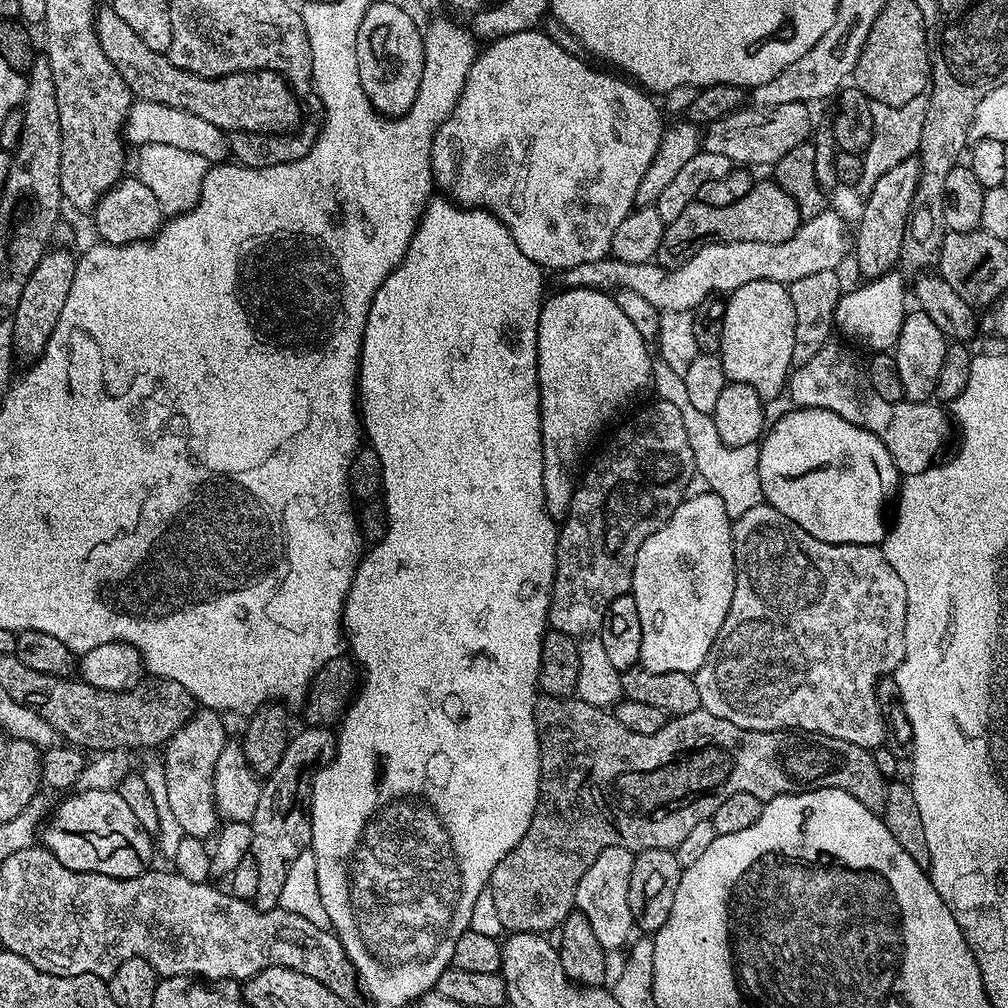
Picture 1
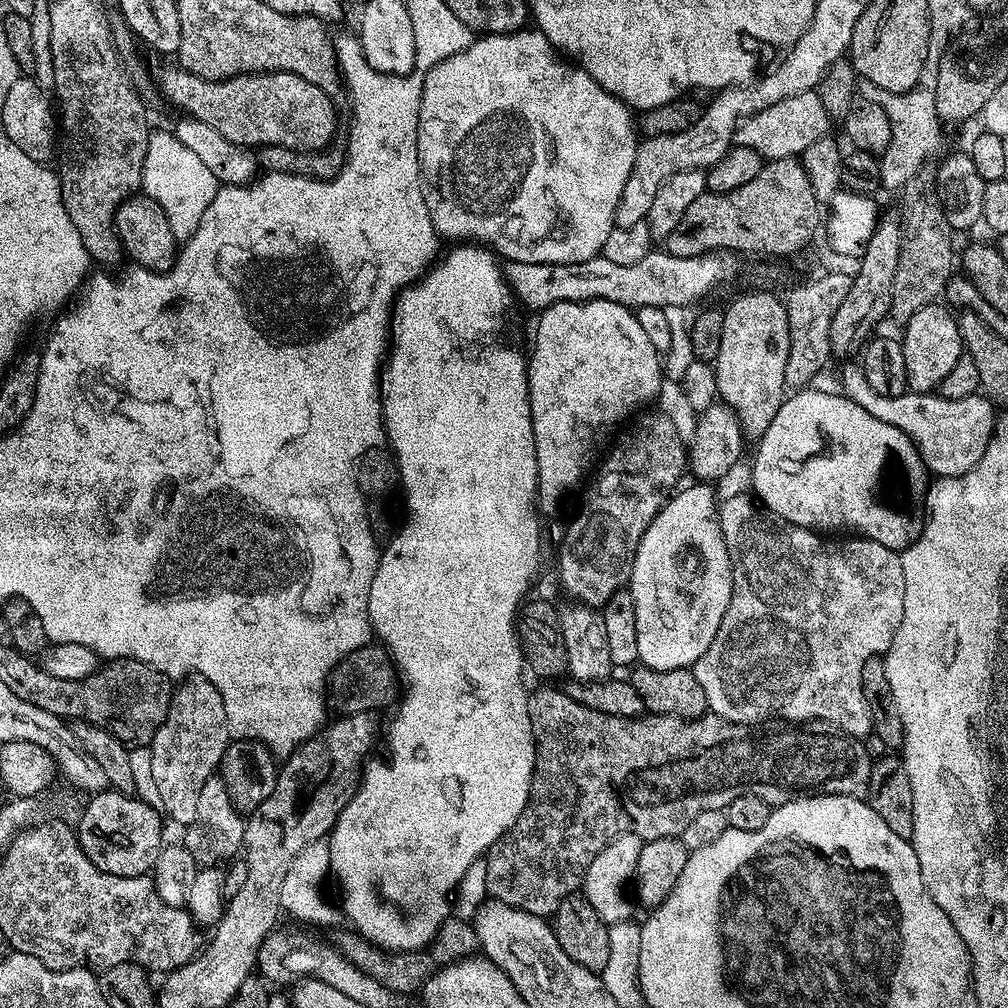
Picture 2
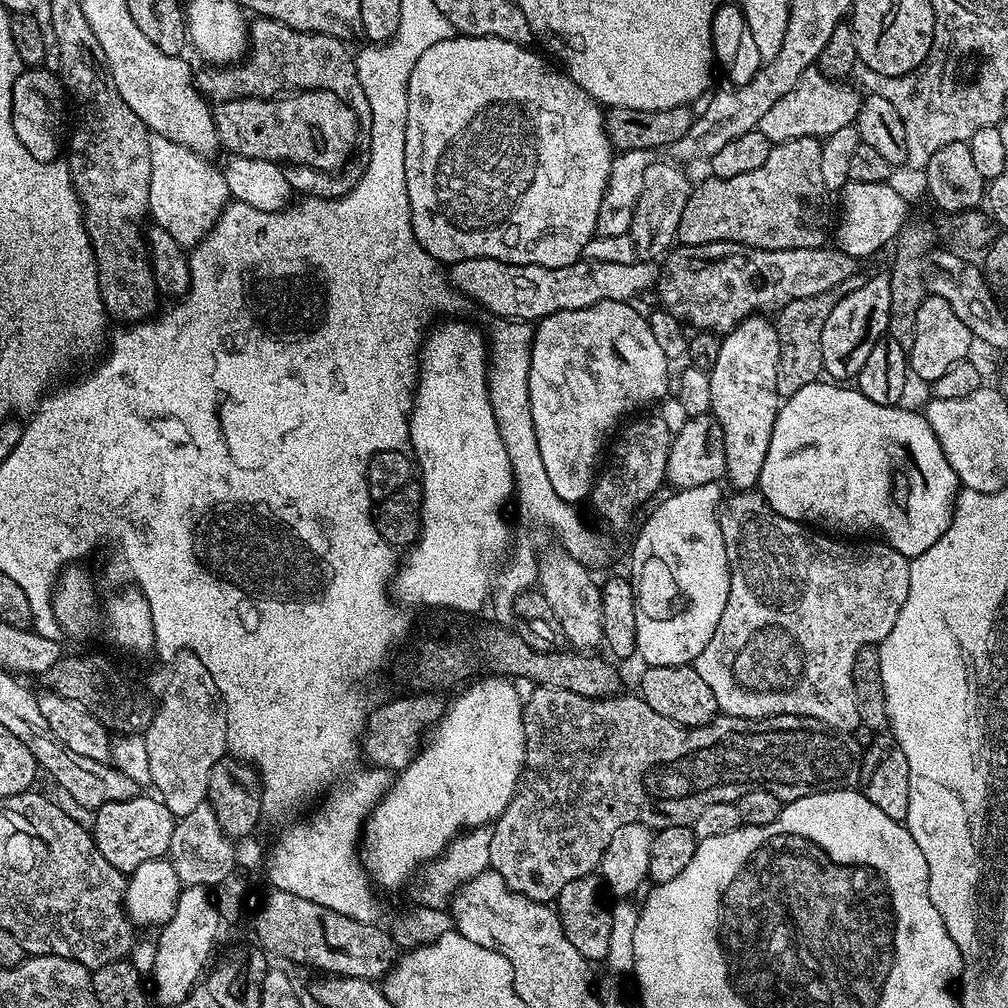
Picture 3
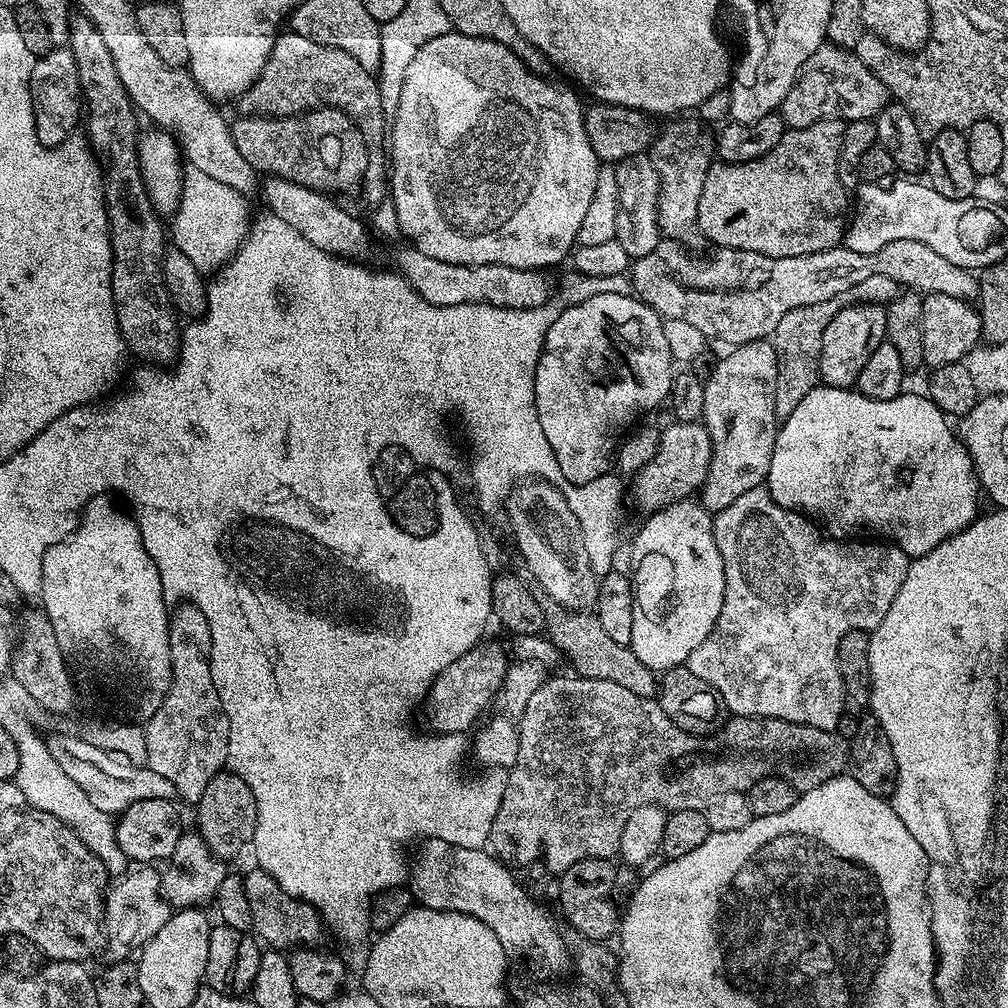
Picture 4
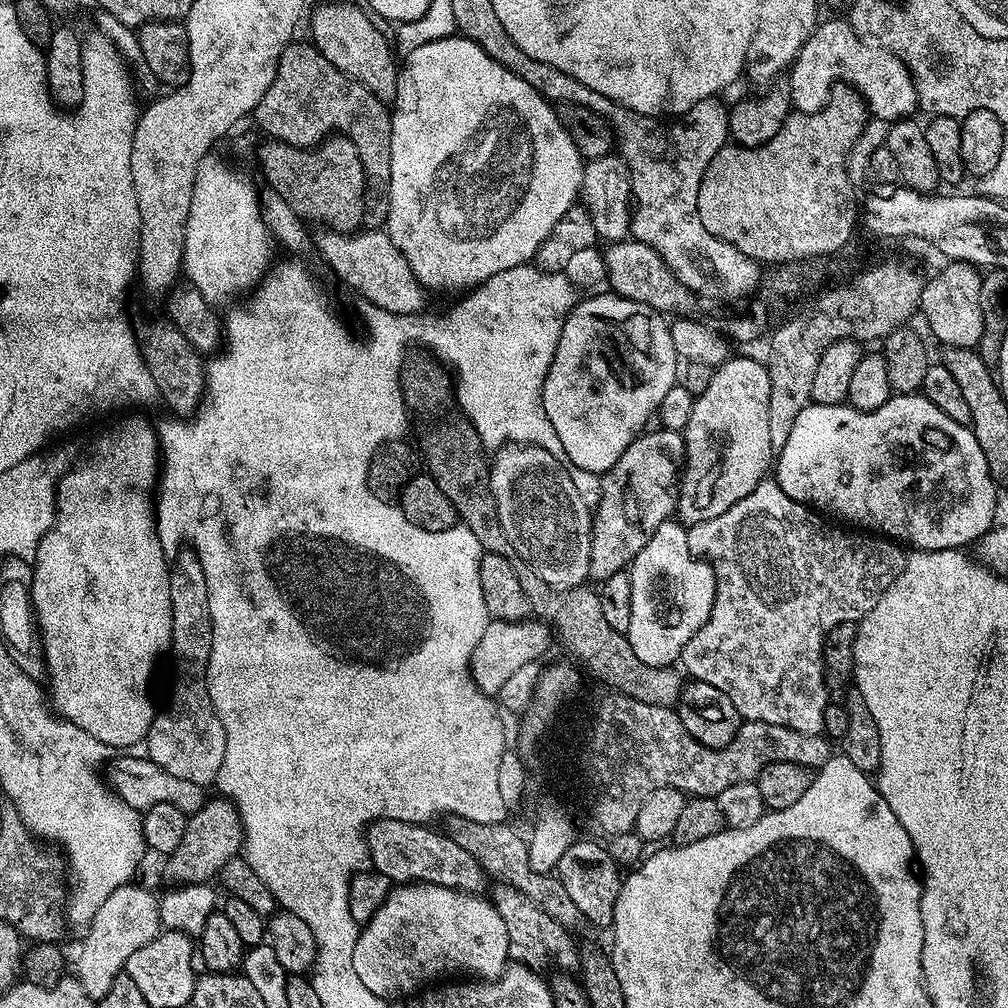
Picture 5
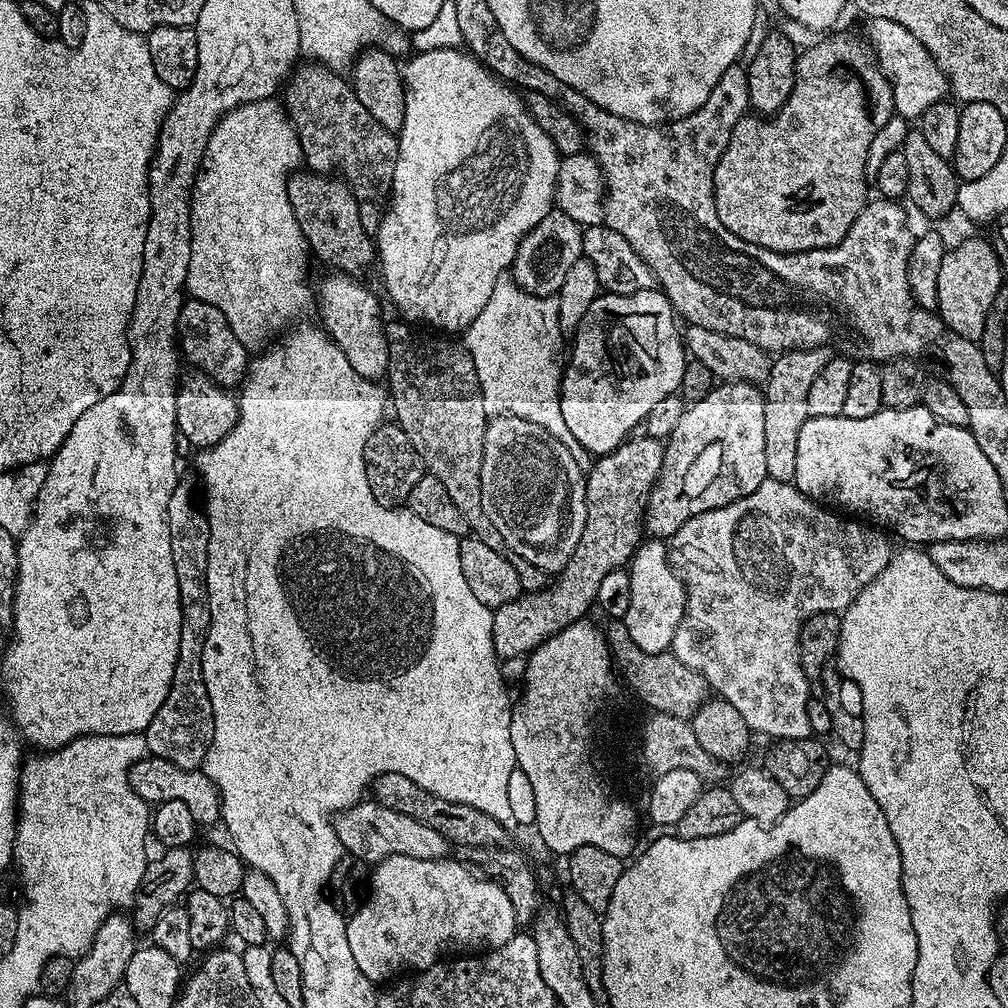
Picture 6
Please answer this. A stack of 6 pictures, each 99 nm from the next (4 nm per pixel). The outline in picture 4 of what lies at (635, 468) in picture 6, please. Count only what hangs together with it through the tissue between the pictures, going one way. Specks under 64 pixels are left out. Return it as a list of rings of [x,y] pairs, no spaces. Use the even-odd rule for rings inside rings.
[[[672,422],[668,429],[665,427],[661,431],[660,445],[654,458],[650,458],[650,462],[631,477],[633,502],[644,514],[651,514],[679,500],[695,497],[703,489],[711,461],[712,443],[703,423]],[[481,642],[471,648],[466,654],[462,654],[462,658],[458,658],[454,662],[450,662],[450,666],[446,666],[446,670],[442,670],[442,674],[438,674],[438,678],[430,686],[426,697],[426,708],[428,704],[428,724],[433,733],[447,734],[449,732],[465,733],[466,728],[470,727],[487,708],[488,703],[492,699],[497,699],[498,693],[503,686],[503,680],[506,678],[507,670],[510,665],[510,656],[500,644],[487,644]]]

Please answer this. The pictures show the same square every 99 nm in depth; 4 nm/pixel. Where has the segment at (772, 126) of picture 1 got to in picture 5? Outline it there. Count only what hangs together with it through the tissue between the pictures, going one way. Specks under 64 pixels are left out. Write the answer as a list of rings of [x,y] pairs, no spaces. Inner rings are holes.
[[[847,19],[824,20],[817,23],[812,37],[792,63],[787,82],[792,87],[792,107],[797,112],[817,112],[828,104],[830,93],[839,80],[851,86],[864,98],[869,113],[875,119],[895,122],[908,118],[917,111],[918,97],[912,74],[895,52],[869,42],[861,36]]]

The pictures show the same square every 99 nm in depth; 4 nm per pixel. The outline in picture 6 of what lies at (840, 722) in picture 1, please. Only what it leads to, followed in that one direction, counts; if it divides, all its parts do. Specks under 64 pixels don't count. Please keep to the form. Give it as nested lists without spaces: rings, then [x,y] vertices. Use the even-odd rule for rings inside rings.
[[[766,479],[762,482],[762,486],[758,486],[758,490],[754,490],[754,494],[746,494],[746,498],[738,498],[726,506],[706,510],[706,514],[698,514],[690,518],[672,535],[668,544],[668,559],[671,560],[672,567],[683,580],[684,589],[688,592],[688,605],[682,622],[674,634],[674,642],[670,649],[672,655],[678,658],[678,662],[690,666],[690,670],[700,674],[719,699],[730,702],[730,706],[734,706],[734,710],[738,710],[738,714],[746,718],[746,726],[751,728],[753,733],[760,735],[761,732],[764,736],[773,736],[771,739],[776,742],[806,740],[813,735],[807,713],[810,685],[800,661],[800,631],[804,628],[805,620],[823,612],[843,613],[845,608],[849,608],[855,602],[863,588],[874,582],[878,574],[882,574],[882,570],[891,562],[894,555],[894,548],[888,545],[887,535],[872,536],[868,540],[868,545],[860,544],[857,548],[851,548],[847,538],[844,537],[843,530],[840,529],[839,518],[832,512],[823,512],[820,508],[823,507],[817,501],[803,496],[795,483]]]

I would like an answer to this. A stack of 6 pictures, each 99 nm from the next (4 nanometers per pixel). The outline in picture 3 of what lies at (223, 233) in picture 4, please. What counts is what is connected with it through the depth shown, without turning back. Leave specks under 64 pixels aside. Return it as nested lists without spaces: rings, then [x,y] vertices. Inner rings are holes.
[[[155,135],[151,139],[151,219],[167,230],[185,250],[196,247],[212,229],[220,217],[220,211],[228,205],[230,197],[224,181],[224,173],[214,168],[211,161],[197,155],[168,138]]]

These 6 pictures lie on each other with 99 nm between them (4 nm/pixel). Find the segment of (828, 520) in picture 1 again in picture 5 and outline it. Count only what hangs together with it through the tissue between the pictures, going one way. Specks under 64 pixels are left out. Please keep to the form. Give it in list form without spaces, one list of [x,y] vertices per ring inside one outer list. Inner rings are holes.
[[[896,394],[878,410],[863,412],[853,408],[851,404],[813,404],[810,403],[798,414],[794,427],[790,430],[790,438],[786,438],[786,446],[778,449],[774,460],[774,479],[782,491],[794,498],[794,502],[806,504],[829,517],[837,516],[848,524],[857,524],[857,529],[867,530],[872,534],[879,534],[901,545],[912,546],[968,546],[980,539],[981,536],[994,527],[996,516],[996,486],[997,481],[984,466],[979,468],[956,468],[956,432],[957,425],[946,422],[942,410],[934,406],[934,402],[927,400],[922,394]]]

